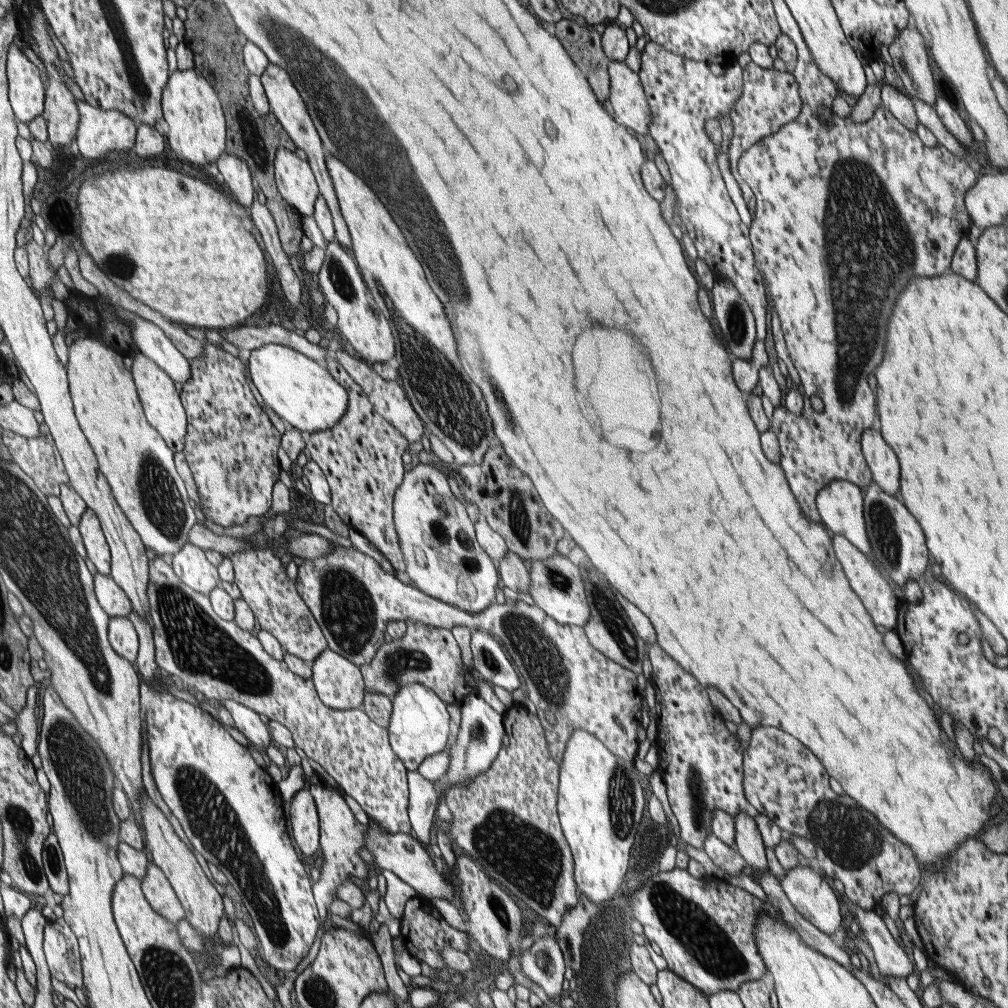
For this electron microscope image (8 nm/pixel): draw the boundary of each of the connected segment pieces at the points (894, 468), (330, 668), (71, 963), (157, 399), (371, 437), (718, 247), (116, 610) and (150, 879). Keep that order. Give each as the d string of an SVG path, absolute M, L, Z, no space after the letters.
M871 426L861 434L861 454L871 472L871 480L889 496L899 492L899 466L891 448L881 440L877 426Z
M323 650L313 660L313 686L321 702L333 710L361 708L365 682L359 666L333 650Z
M63 918L49 920L43 928L43 954L49 968L49 974L63 982L67 988L77 988L81 984L81 970L79 970L79 954L75 932Z
M135 354L133 358L133 382L137 386L137 398L141 400L143 412L147 422L163 436L163 440L173 448L173 452L181 452L185 448L185 430L187 430L187 416L185 416L185 406L179 404L181 396L173 388L173 378L165 374L165 370L149 360L143 354Z
M325 356L323 368L327 368L329 374L341 384L341 388L345 388L345 392L349 394L349 404L345 414L333 428L305 434L305 450L309 458L321 468L329 484L331 508L337 512L337 516L361 538L373 544L395 572L405 572L405 562L401 546L397 542L397 532L393 528L395 522L391 520L391 510L395 490L405 478L401 456L407 450L409 440L381 414L375 412L361 386L345 372L345 368L337 360Z
M647 42L641 52L641 70L637 76L641 80L645 100L651 112L647 134L655 140L659 154L667 162L671 174L669 186L675 194L675 222L691 238L697 260L701 260L715 274L715 278L725 278L727 282L731 282L739 296L747 302L755 324L755 338L763 340L767 294L759 284L759 274L753 268L747 226L741 224L735 206L731 204L723 180L717 172L717 146L705 132L705 120L717 118L719 112L727 114L733 102L741 96L741 72L743 68L739 68L739 64L733 62L725 66L723 74L713 76L707 70L707 64L685 60L681 56L665 52L663 46L655 42Z
M95 574L95 592L101 608L109 616L127 616L131 612L131 600L111 576Z
M149 862L145 866L145 876L141 878L141 890L147 898L147 902L151 904L151 908L157 910L165 920L175 924L177 920L185 918L185 910L183 910L175 890L171 888L165 874L161 874L157 864Z

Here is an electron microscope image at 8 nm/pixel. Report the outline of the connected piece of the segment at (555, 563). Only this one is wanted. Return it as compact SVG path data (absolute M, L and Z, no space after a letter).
M555 552L553 556L547 558L529 558L527 570L529 570L527 594L531 596L537 608L541 608L547 616L557 620L559 624L583 626L589 620L589 606L581 584L581 566L573 566L563 554Z

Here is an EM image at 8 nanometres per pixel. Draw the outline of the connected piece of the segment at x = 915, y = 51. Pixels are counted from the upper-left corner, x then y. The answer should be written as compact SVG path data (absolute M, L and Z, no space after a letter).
M903 28L893 44L887 46L887 50L893 60L893 68L903 82L903 92L933 106L939 92L933 86L927 62L929 56L921 32L915 28Z

